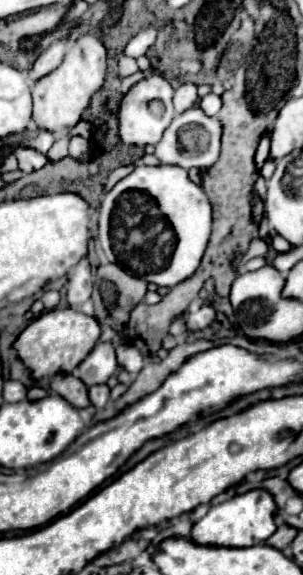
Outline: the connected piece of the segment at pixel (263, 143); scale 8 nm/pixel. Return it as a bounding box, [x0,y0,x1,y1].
[256,134,270,168]

